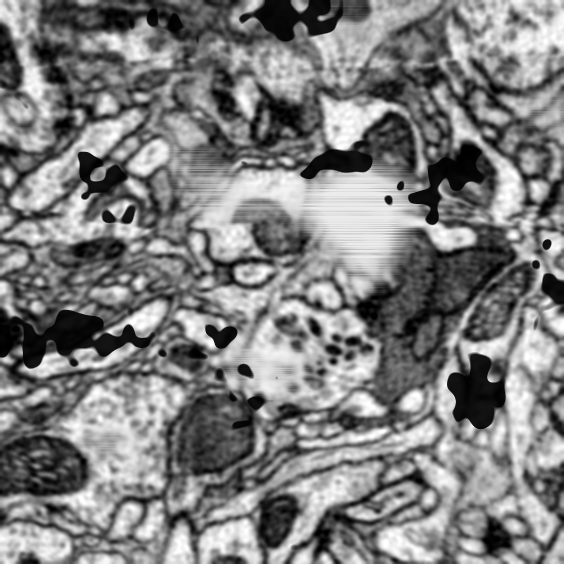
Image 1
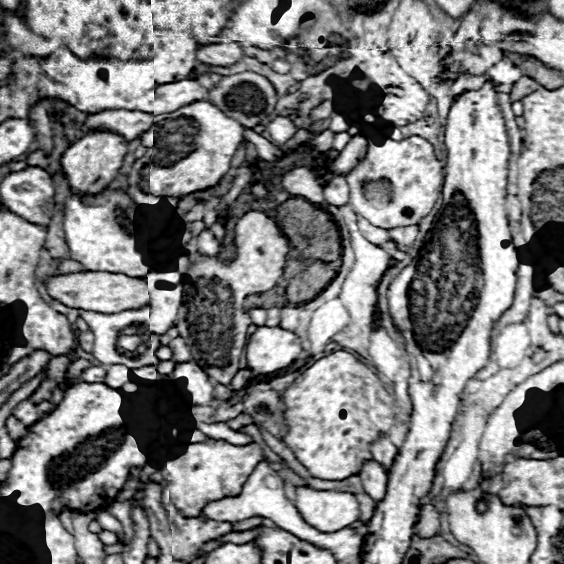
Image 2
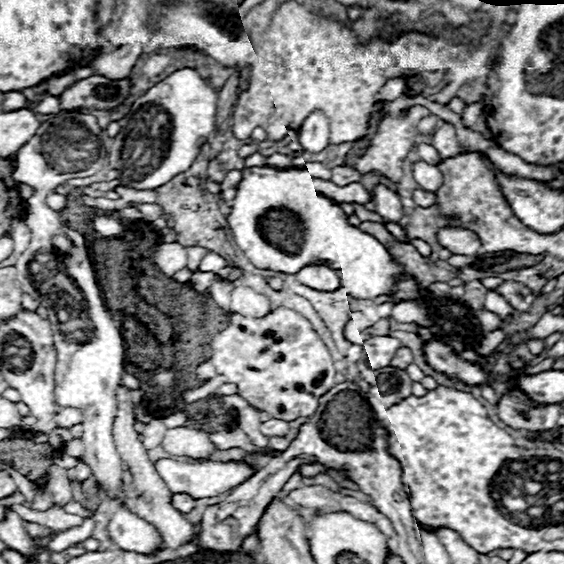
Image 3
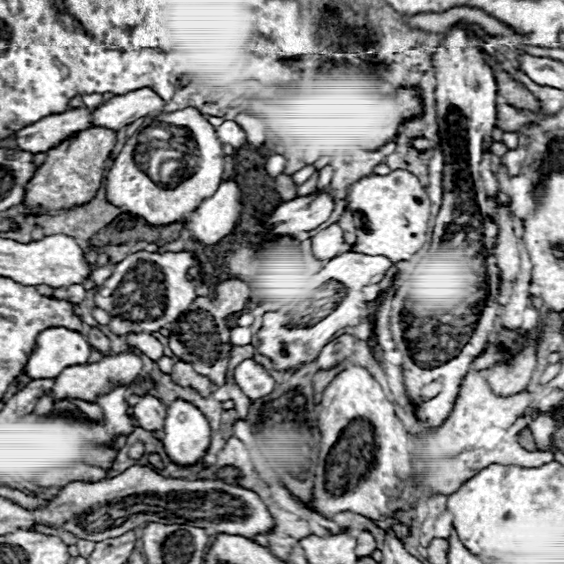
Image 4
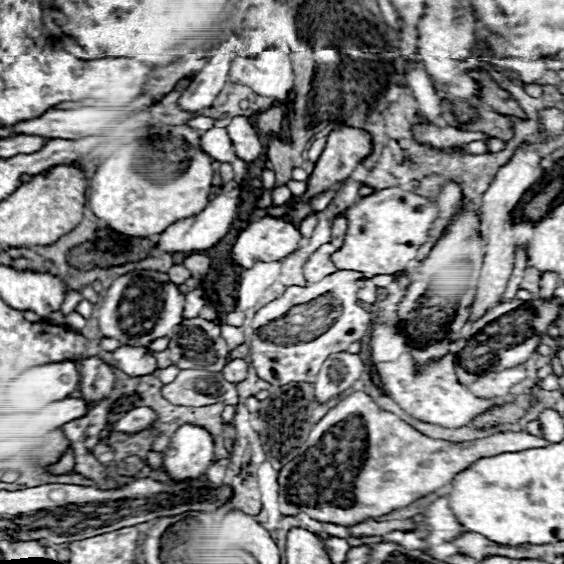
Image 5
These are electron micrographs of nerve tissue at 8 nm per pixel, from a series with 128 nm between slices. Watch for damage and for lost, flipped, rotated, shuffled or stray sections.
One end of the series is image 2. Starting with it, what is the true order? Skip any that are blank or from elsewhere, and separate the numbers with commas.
2, 4, 5, 1, 3

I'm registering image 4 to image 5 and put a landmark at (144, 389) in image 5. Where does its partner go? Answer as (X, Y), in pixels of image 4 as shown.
(143, 377)

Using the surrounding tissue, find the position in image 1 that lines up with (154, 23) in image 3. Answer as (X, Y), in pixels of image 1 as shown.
(402, 47)

